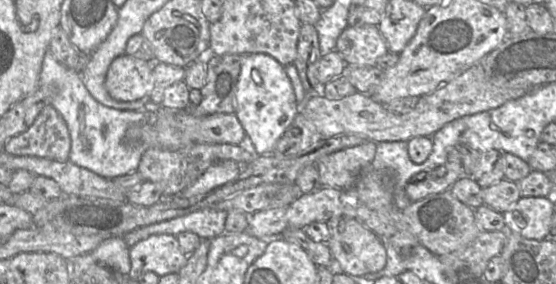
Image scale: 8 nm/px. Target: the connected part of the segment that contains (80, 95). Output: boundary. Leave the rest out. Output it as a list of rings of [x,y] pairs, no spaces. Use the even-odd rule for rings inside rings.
[[[48,49],[44,55],[40,71],[40,87],[49,103],[64,119],[71,139],[68,160],[97,175],[113,179],[137,171],[145,150],[135,149],[125,144],[124,135],[133,124],[149,123],[149,113],[156,111],[161,104],[148,100],[141,110],[117,110],[96,101],[85,87],[81,74],[63,66]]]

